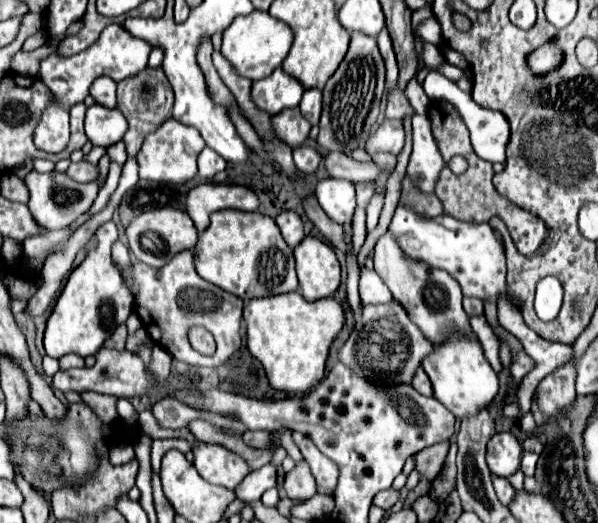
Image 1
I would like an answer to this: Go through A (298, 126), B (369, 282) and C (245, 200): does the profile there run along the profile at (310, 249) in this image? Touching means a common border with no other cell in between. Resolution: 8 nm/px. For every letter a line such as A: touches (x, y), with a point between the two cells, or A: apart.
A: apart
B: apart
C: apart

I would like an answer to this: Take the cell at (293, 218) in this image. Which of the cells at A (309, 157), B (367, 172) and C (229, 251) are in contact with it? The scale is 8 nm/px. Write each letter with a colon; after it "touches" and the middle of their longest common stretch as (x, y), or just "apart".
A: apart
B: apart
C: touches (281, 234)

